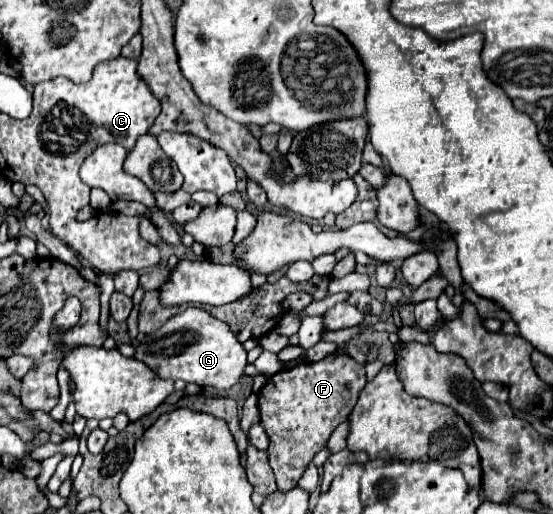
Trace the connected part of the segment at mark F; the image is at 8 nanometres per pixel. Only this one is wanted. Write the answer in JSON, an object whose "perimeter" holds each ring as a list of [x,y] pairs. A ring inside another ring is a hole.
{"perimeter":[[[328,354],[320,362],[296,364],[266,380],[258,392],[258,410],[260,424],[270,438],[268,458],[280,492],[288,492],[294,484],[298,484],[302,472],[312,462],[316,452],[326,446],[334,428],[348,418],[364,386],[364,366],[348,354]]]}

